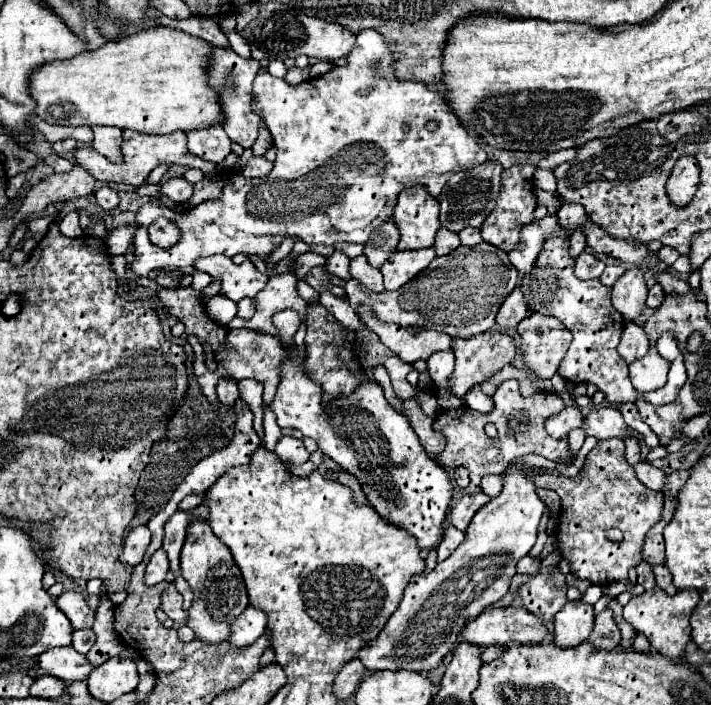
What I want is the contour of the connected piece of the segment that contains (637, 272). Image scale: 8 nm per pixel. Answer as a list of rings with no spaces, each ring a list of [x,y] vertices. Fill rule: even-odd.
[[[638,266],[628,268],[612,288],[612,304],[626,318],[634,320],[646,308],[648,288],[644,282],[644,272]]]

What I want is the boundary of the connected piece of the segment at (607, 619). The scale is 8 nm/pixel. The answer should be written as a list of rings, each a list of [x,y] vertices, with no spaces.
[[[610,608],[596,614],[596,624],[594,624],[594,630],[592,630],[588,642],[594,644],[596,648],[608,648],[608,650],[616,648],[620,644],[620,630],[614,622]]]

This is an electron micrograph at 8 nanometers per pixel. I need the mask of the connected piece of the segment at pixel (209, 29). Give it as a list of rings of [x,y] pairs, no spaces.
[[[162,14],[160,18],[156,18],[156,24],[184,30],[184,32],[188,32],[188,34],[192,34],[192,36],[204,38],[204,40],[206,40],[206,42],[210,42],[212,46],[230,48],[228,38],[222,34],[220,26],[218,26],[212,18],[204,18],[204,16],[196,18],[196,16],[194,16],[194,18],[188,18],[188,20],[180,20],[180,22],[176,22],[176,20],[172,20],[172,18],[168,18],[168,16],[164,16],[164,14]]]

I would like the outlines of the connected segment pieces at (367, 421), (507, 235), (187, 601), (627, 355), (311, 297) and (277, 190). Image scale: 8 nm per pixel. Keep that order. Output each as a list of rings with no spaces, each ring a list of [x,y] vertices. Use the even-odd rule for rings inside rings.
[[[280,310],[272,320],[278,328],[278,338],[286,346],[292,346],[272,402],[278,426],[296,428],[304,436],[314,438],[326,456],[360,480],[368,504],[390,524],[408,530],[422,550],[438,546],[444,536],[444,518],[452,500],[452,482],[446,470],[424,452],[408,420],[386,402],[380,384],[372,382],[366,374],[360,376],[362,384],[352,396],[338,398],[328,408],[322,408],[320,386],[312,382],[302,368],[294,366],[298,358],[298,346],[294,344],[298,312]]]
[[[532,164],[512,166],[502,172],[502,190],[500,190],[496,208],[488,214],[488,218],[480,226],[484,242],[504,252],[510,252],[512,248],[516,248],[516,244],[520,242],[520,228],[534,222],[534,210],[536,210],[536,196],[534,196],[534,182],[532,182],[534,172],[536,172],[536,166]]]
[[[178,576],[178,578],[174,580],[174,586],[176,586],[176,590],[184,596],[184,610],[188,610],[190,604],[192,604],[192,590],[190,590],[188,582],[186,582],[182,576]]]
[[[634,322],[626,324],[626,328],[622,332],[622,340],[618,344],[618,352],[628,364],[632,364],[634,360],[638,360],[646,354],[646,334],[638,324],[634,324]]]
[[[298,280],[296,283],[297,292],[306,302],[313,304],[318,302],[318,293],[304,280]]]
[[[364,30],[356,36],[352,52],[346,56],[346,66],[334,66],[328,74],[306,80],[298,86],[286,84],[268,72],[258,72],[253,82],[253,112],[263,117],[273,143],[278,149],[276,164],[264,178],[244,178],[238,172],[224,172],[224,194],[220,200],[202,202],[196,208],[182,212],[176,220],[182,230],[180,242],[170,250],[152,246],[148,226],[158,218],[158,206],[146,202],[136,214],[134,232],[134,262],[130,264],[136,276],[148,276],[156,268],[192,266],[198,256],[224,254],[256,254],[266,258],[282,244],[284,238],[300,238],[308,244],[354,242],[364,244],[372,230],[388,222],[394,214],[398,194],[408,186],[424,186],[434,198],[440,196],[448,178],[460,170],[474,168],[488,160],[480,144],[464,130],[460,120],[448,110],[442,96],[432,92],[422,82],[400,82],[392,76],[392,52],[374,30]],[[428,122],[438,122],[436,130],[428,130]]]

